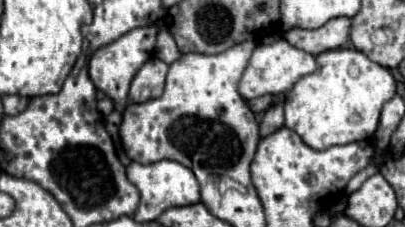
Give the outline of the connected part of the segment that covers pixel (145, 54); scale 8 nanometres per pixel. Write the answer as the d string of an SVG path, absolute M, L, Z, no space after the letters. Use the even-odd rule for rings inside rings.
M159 20L157 24L147 26L147 28L135 28L127 34L123 34L119 40L99 48L89 60L89 76L91 76L93 84L115 102L115 108L119 112L123 112L127 106L127 94L129 94L129 84L131 84L133 76L155 52L155 36L157 36L157 30L161 24L163 24L163 20Z

